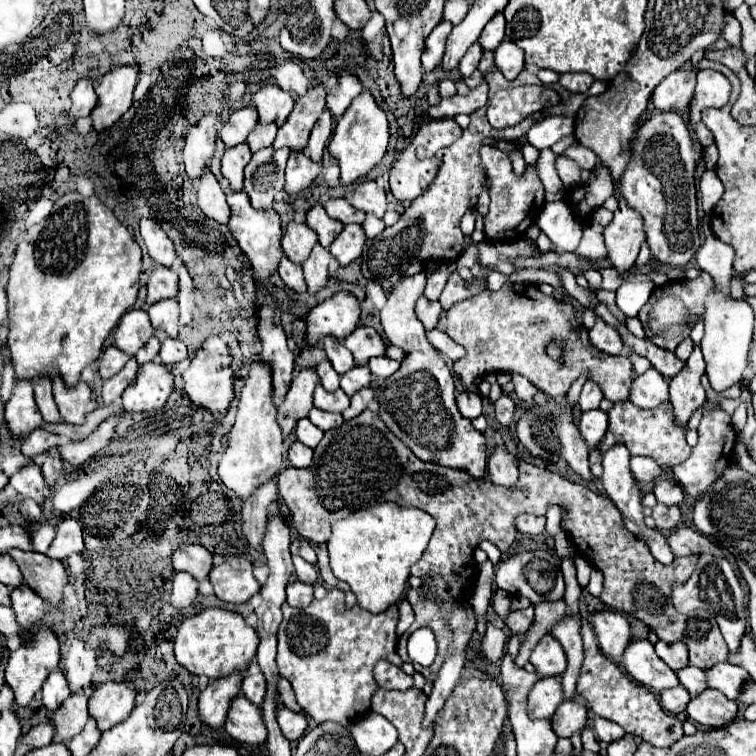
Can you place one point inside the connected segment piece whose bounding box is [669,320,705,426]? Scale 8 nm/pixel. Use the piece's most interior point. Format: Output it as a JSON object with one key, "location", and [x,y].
{"location":[687,394]}

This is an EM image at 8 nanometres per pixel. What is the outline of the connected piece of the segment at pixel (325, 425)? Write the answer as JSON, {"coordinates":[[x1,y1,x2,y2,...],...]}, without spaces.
{"coordinates":[[313,408,313,410,309,412,309,420,311,420,317,428,321,428,323,432,327,432,327,430,331,430,331,428,341,426,343,416,341,416,341,414,333,414,333,412,325,412,325,410,319,410,319,408]]}

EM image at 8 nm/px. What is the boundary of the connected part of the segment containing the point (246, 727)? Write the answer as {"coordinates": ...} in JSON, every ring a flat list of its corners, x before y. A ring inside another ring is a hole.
{"coordinates":[[237,694,231,700,223,728,233,740,241,744,263,746,267,742,267,728,261,720,261,710,253,706,243,694]]}

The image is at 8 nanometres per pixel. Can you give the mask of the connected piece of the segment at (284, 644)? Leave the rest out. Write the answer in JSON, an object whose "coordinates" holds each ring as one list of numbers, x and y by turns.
{"coordinates":[[329,590,323,600,313,600,309,608,291,608,289,604,283,604,283,622,279,626,279,650,277,650,277,666,279,674,293,684,295,696,303,712,309,716,313,724,321,724,325,720,339,722,343,726,349,726,355,718,361,718,369,712,371,696,375,692,375,678,373,678,373,666,379,660,395,662,395,666,401,666,403,660,397,654,397,628,399,622,399,610,397,606,389,606,389,610,381,614,369,614,361,610,361,606,353,606,353,610,345,608,345,594,341,590]]}

